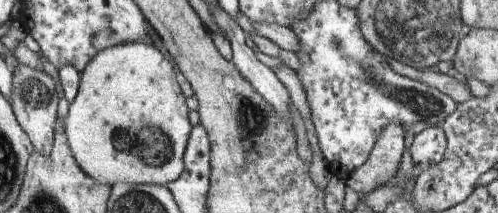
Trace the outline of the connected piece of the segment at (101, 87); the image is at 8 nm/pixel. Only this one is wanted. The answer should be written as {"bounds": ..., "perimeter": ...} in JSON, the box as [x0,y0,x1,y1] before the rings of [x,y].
{"bounds":[64,43,193,186],"perimeter":[[[123,43],[103,49],[80,72],[80,89],[64,120],[65,134],[81,170],[98,183],[168,186],[184,173],[188,136],[193,129],[188,122],[186,98],[182,96],[174,62],[166,54],[171,54],[170,50],[158,50],[152,44]]]}

